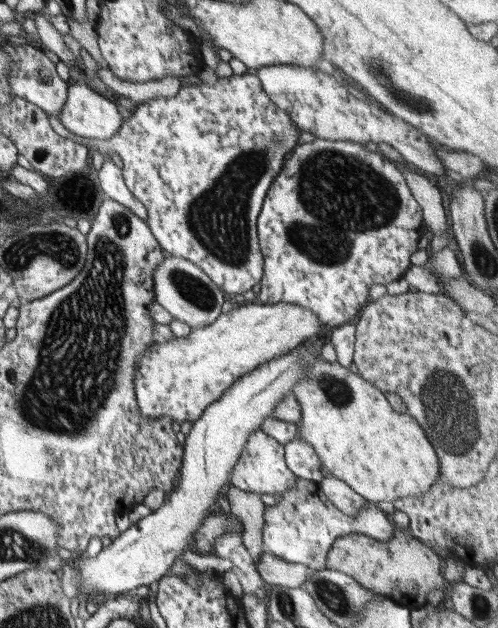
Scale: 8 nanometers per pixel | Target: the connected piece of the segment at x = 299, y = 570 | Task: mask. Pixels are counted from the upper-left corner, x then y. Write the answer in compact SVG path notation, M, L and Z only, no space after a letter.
M268 552L261 554L255 567L261 579L270 586L279 585L289 588L302 587L312 571L305 565L287 563L284 559Z

